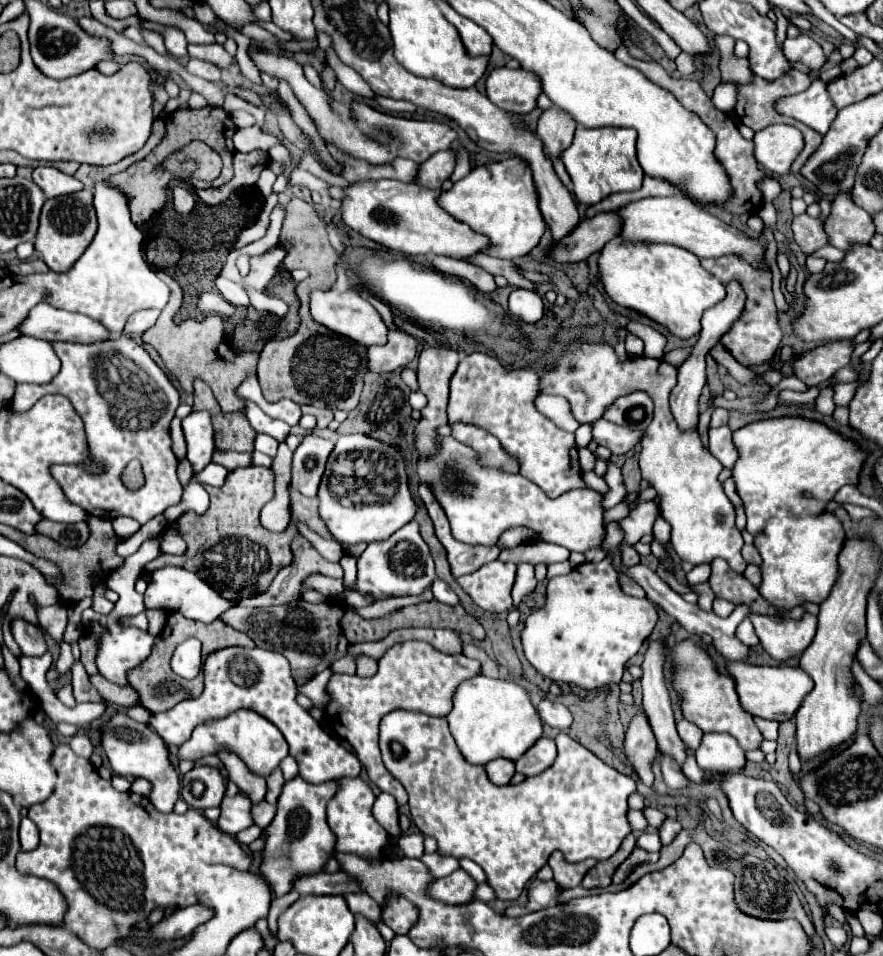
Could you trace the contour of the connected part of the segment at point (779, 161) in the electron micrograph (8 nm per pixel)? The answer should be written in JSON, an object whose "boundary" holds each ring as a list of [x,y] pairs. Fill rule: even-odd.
{"boundary":[[[769,125],[753,137],[755,159],[763,169],[787,175],[793,159],[803,149],[803,135],[791,125]]]}

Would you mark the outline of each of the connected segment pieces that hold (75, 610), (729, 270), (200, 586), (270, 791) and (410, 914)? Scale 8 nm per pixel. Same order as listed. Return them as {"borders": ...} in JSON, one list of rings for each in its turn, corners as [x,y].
{"borders":[[[[86,597],[81,600],[76,605],[68,608],[68,620],[75,623],[81,622],[82,612],[91,607],[92,605],[92,597]]],[[[723,255],[719,259],[701,259],[701,265],[713,273],[723,283],[729,283],[731,279],[737,279],[747,295],[741,321],[733,325],[733,329],[721,339],[723,347],[741,363],[741,365],[759,365],[773,357],[773,353],[779,347],[781,341],[781,329],[777,325],[777,309],[773,301],[773,289],[771,289],[771,271],[765,267],[751,267],[751,263],[745,263],[739,255]]],[[[163,567],[153,571],[153,579],[145,591],[145,607],[147,609],[163,609],[163,611],[177,611],[187,619],[211,623],[221,613],[231,609],[237,601],[227,601],[225,597],[219,597],[211,585],[207,585],[197,573],[191,573],[180,567]]],[[[277,767],[271,775],[265,777],[265,781],[267,781],[267,797],[265,797],[265,801],[271,803],[271,805],[275,805],[279,793],[281,793],[281,787],[283,787],[283,783],[285,783],[281,769]]],[[[389,901],[383,907],[383,923],[389,925],[397,935],[405,935],[417,921],[417,909],[409,901]]]]}

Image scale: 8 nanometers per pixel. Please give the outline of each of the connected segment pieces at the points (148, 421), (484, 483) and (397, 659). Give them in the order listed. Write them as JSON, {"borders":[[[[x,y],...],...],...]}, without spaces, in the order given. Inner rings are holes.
{"borders":[[[[125,335],[111,337],[111,341],[99,341],[99,345],[75,345],[71,341],[61,341],[61,343],[53,341],[51,345],[55,345],[55,353],[61,359],[61,371],[47,385],[27,385],[27,383],[17,385],[15,395],[7,407],[15,413],[25,413],[43,395],[59,393],[65,395],[73,403],[75,411],[81,415],[85,423],[91,455],[95,461],[103,463],[105,469],[100,475],[85,475],[85,471],[79,469],[77,465],[51,465],[51,475],[61,485],[65,497],[73,505],[83,507],[87,513],[95,513],[93,517],[113,521],[115,517],[125,515],[125,517],[133,517],[141,525],[161,515],[169,505],[179,503],[183,487],[177,479],[177,457],[171,451],[171,439],[169,439],[169,423],[175,415],[175,409],[179,407],[179,389],[153,363],[147,351]],[[131,459],[139,459],[145,473],[145,485],[135,491],[127,489],[121,479],[123,469]]],[[[439,435],[439,449],[431,457],[421,457],[417,461],[417,475],[419,475],[419,485],[427,485],[431,493],[435,493],[435,499],[439,501],[439,505],[443,507],[451,523],[453,537],[469,545],[497,545],[499,537],[511,527],[527,527],[535,535],[539,535],[541,541],[565,545],[569,551],[579,551],[579,553],[585,553],[591,547],[599,547],[605,537],[603,495],[589,491],[589,489],[575,489],[575,491],[571,489],[557,499],[549,499],[547,495],[543,495],[543,491],[537,485],[533,485],[525,477],[503,473],[501,469],[491,469],[491,467],[481,465],[479,453],[455,441],[453,437]]],[[[403,641],[393,645],[381,659],[379,671],[373,677],[359,677],[359,675],[341,675],[333,673],[325,691],[329,695],[329,703],[325,707],[323,719],[325,723],[343,739],[347,739],[367,769],[369,781],[379,787],[379,791],[389,793],[395,797],[397,805],[407,805],[407,791],[403,785],[385,769],[377,745],[379,737],[379,721],[383,715],[407,709],[407,711],[423,711],[427,715],[443,717],[451,709],[451,695],[455,687],[481,673],[481,663],[475,659],[465,657],[463,653],[441,653],[433,645],[425,641]]]]}

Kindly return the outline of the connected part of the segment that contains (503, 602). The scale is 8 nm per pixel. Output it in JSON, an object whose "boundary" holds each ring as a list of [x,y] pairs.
{"boundary":[[[491,561],[477,569],[475,573],[457,579],[461,589],[481,607],[481,609],[513,609],[511,587],[515,581],[515,563]]]}

